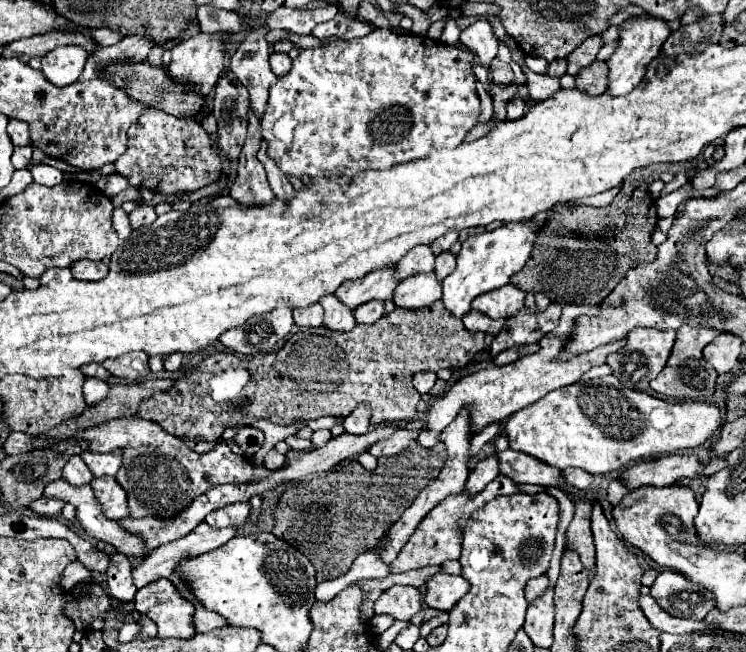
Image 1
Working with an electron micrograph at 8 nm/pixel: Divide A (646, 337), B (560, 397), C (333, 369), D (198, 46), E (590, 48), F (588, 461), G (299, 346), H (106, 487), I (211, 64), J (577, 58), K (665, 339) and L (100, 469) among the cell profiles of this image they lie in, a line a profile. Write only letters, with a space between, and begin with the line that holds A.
A K
B F
C G
D I
E J
H
L

